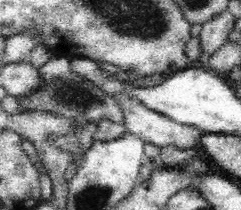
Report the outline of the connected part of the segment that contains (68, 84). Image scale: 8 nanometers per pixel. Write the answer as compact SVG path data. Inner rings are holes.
M51 58L41 68L41 74L47 86L35 96L21 98L21 102L29 108L29 112L49 112L57 116L73 116L75 120L85 120L85 122L95 122L95 124L99 124L105 118L111 120L113 124L125 124L125 112L119 106L119 100L105 96L105 92L85 82L85 78L77 78L73 72L69 72L69 58Z

